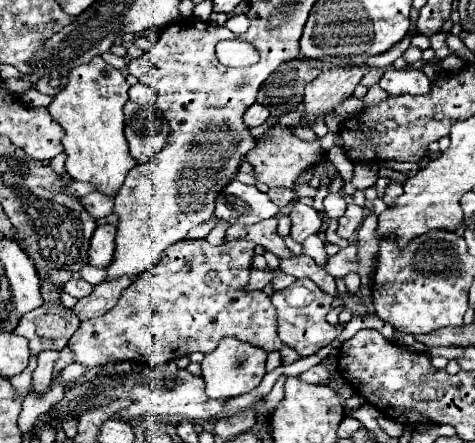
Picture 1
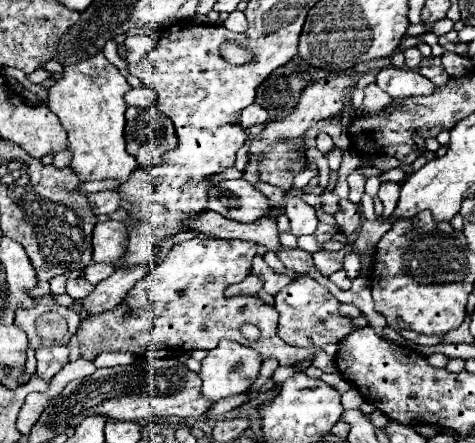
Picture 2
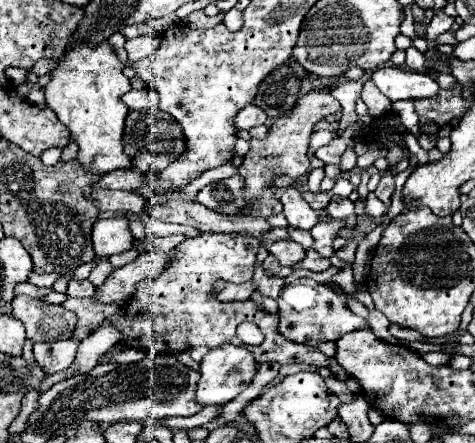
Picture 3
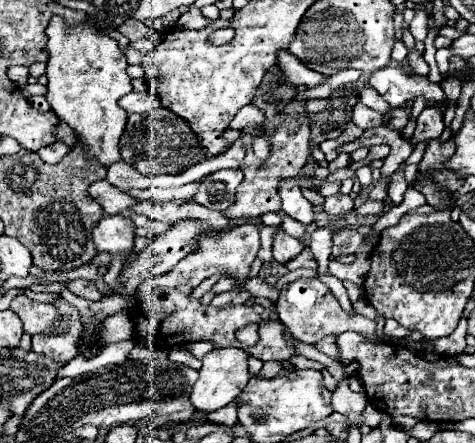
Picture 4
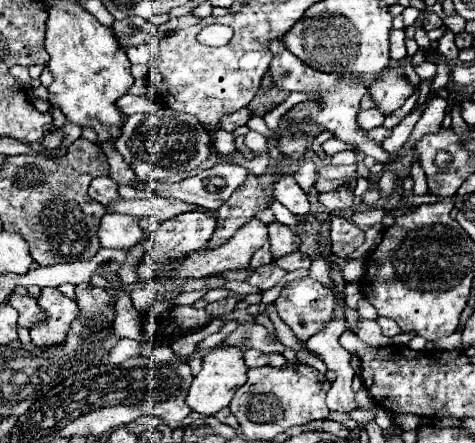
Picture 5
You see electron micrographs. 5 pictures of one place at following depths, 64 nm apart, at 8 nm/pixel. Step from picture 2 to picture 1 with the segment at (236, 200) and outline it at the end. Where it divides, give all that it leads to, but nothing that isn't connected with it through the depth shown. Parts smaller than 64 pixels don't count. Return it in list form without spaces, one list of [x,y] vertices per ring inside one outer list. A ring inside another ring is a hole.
[[[232,180],[218,196],[214,216],[222,218],[230,224],[256,224],[260,220],[272,218],[280,212],[270,198],[260,192],[256,186],[242,184]]]

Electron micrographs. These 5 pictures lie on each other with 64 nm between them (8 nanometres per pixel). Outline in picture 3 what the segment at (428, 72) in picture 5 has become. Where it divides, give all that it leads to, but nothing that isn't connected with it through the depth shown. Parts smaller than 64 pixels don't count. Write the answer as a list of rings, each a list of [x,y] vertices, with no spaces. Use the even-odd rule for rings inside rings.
[[[410,46],[406,50],[406,66],[414,72],[420,72],[420,74],[426,74],[428,68],[426,68],[426,60],[424,60],[424,54],[418,52],[414,46]]]

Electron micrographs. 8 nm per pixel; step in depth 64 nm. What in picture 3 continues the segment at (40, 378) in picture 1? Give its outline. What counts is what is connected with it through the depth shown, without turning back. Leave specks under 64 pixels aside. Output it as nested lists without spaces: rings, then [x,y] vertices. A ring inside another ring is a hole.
[[[74,336],[68,338],[68,340],[36,342],[34,344],[34,358],[42,366],[44,372],[54,374],[58,370],[68,368],[74,362],[78,344],[80,344],[80,340],[76,340]]]

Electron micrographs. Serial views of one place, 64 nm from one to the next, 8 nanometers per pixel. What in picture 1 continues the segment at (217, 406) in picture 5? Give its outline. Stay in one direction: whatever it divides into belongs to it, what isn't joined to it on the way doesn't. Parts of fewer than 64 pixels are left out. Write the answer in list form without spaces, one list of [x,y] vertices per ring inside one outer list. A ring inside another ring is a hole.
[[[234,338],[220,340],[218,348],[214,352],[206,354],[202,360],[202,378],[206,382],[208,398],[224,400],[224,398],[240,396],[240,394],[254,390],[260,384],[262,376],[266,374],[264,362],[266,362],[266,352],[262,348],[254,348],[252,344],[246,344],[246,342],[240,342]]]

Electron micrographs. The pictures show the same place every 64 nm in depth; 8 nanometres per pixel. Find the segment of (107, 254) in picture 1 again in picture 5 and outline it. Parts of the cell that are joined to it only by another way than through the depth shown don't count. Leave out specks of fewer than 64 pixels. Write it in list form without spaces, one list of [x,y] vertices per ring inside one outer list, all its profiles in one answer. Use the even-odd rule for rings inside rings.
[[[106,214],[100,220],[98,238],[102,248],[132,248],[144,238],[140,218],[126,214]]]

